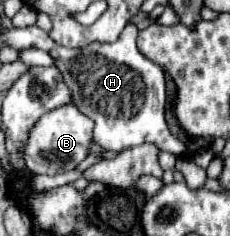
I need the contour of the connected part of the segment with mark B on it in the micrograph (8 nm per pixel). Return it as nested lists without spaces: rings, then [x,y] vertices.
[[[67,104],[53,112],[47,112],[35,124],[35,128],[31,130],[29,140],[27,140],[25,162],[31,172],[53,176],[59,172],[59,166],[61,166],[61,172],[75,170],[91,154],[91,146],[93,146],[93,120],[89,116],[81,114],[81,110],[77,110],[77,106]]]

